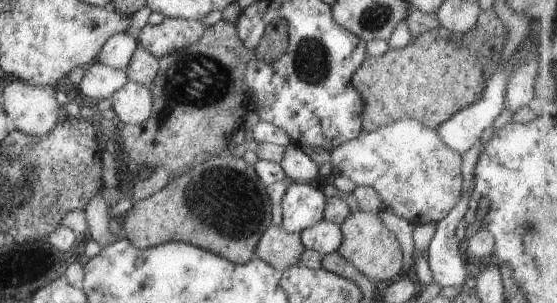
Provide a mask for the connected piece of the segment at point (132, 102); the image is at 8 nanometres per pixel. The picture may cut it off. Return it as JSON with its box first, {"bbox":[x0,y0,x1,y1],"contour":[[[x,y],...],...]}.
{"bbox":[111,82,152,125],"contour":[[[126,82],[112,95],[111,108],[123,125],[138,125],[148,119],[152,111],[152,94],[149,86]]]}

